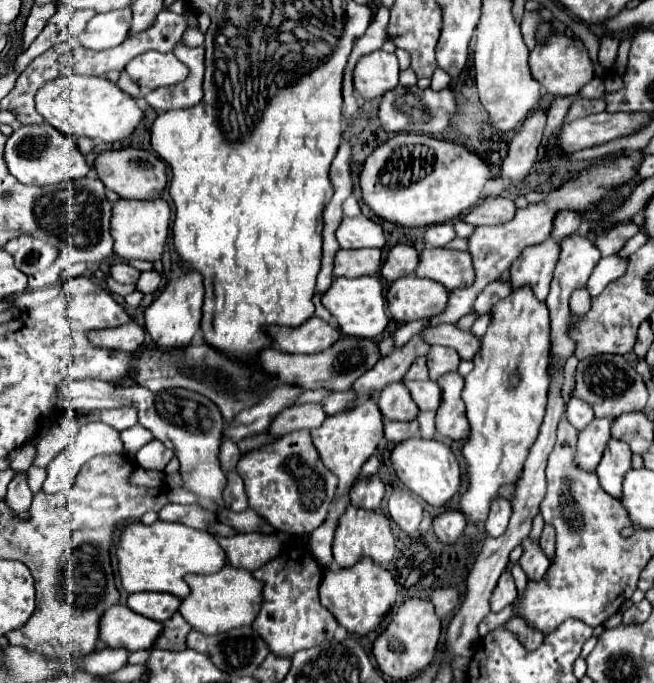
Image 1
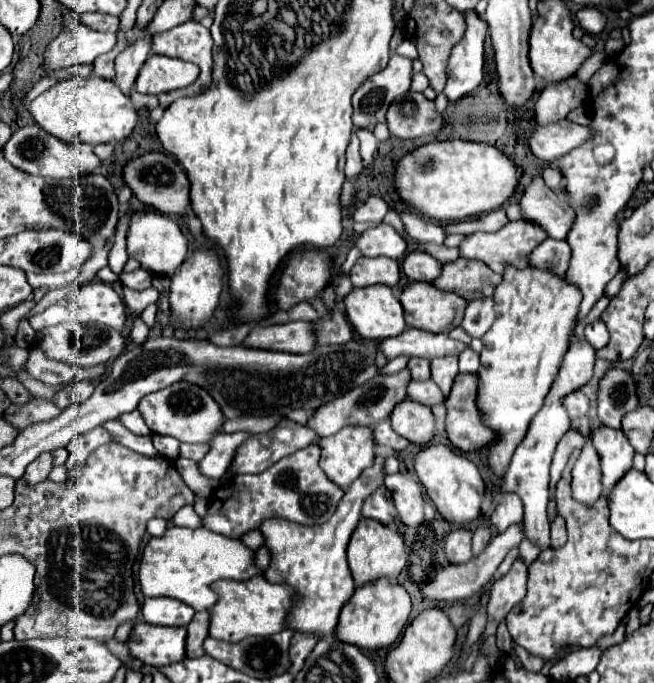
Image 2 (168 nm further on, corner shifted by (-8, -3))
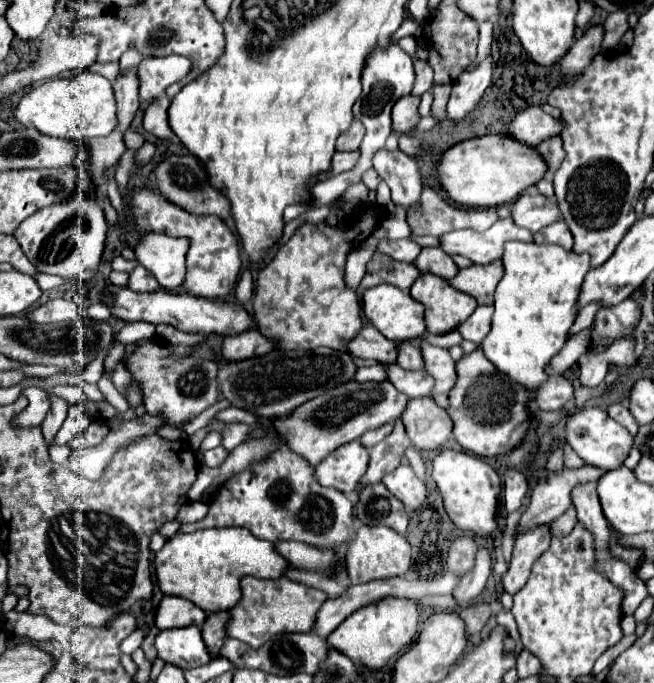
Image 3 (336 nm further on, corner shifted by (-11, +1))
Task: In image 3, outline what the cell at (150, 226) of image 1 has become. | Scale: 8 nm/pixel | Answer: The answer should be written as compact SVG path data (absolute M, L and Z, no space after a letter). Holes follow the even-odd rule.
M149 234L135 246L135 256L165 290L179 290L185 280L187 238L173 238L167 234Z

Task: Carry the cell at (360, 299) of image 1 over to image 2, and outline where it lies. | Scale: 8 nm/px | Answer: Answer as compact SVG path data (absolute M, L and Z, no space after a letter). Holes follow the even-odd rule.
M376 284L376 286L364 286L364 288L352 288L352 292L348 292L342 300L344 306L344 314L348 318L348 322L352 324L352 328L368 340L384 340L384 338L392 338L398 336L404 328L404 310L398 302L398 298L394 296L392 288L384 286L384 284Z

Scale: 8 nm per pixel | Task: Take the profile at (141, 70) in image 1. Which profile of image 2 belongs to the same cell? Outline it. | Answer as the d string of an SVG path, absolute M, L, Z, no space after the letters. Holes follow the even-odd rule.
M152 54L136 78L136 92L140 94L160 94L176 88L186 88L198 78L200 68L192 62L180 58Z

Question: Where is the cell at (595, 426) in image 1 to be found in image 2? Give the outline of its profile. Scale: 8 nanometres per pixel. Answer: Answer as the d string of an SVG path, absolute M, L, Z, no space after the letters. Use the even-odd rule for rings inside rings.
M592 444L582 446L582 454L572 468L572 496L578 502L592 504L602 494L600 484L600 460Z

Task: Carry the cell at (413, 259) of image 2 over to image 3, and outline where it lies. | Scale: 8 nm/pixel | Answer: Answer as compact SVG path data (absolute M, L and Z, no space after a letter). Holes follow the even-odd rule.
M423 248L419 258L415 260L415 266L423 274L435 274L435 276L441 276L445 280L451 280L459 272L453 258L449 254L445 254L441 248Z

